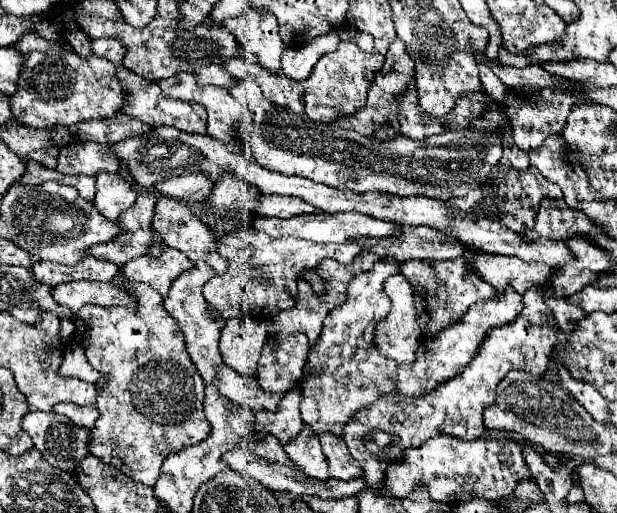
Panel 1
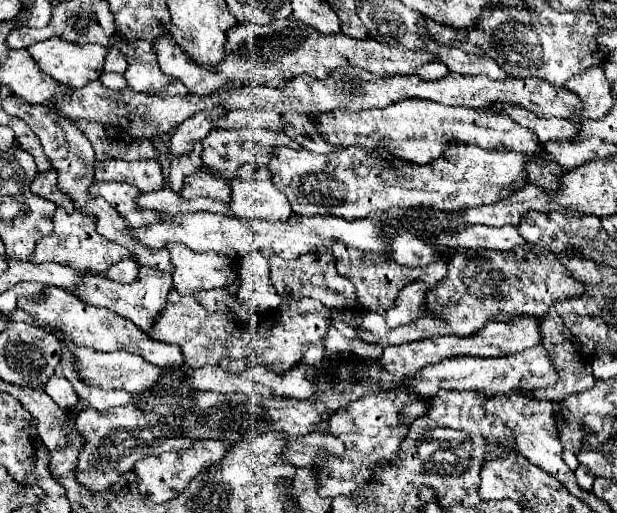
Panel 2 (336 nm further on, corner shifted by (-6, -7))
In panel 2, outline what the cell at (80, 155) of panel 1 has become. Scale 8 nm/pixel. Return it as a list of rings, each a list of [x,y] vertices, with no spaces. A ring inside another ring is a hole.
[[[100,160],[96,162],[96,180],[128,182],[142,192],[152,192],[164,186],[162,168],[156,160]]]

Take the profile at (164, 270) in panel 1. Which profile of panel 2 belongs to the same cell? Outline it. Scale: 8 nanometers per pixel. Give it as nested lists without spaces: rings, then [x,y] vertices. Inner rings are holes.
[[[166,244],[165,248],[170,252],[174,264],[174,288],[182,294],[192,290],[224,288],[238,278],[238,268],[228,256],[214,252],[196,254],[184,244]]]

